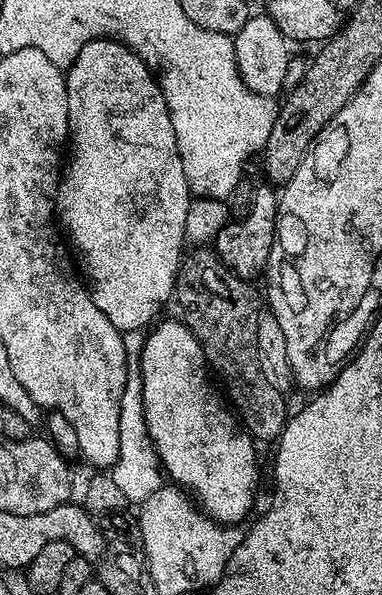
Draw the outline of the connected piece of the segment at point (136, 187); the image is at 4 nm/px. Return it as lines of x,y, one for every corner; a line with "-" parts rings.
95,39
82,45
82,51
78,53
78,57
74,57
71,67
67,68
66,71
66,97
68,98
68,143
70,150
66,155
66,166
62,171
60,186
57,187
54,196
58,223
66,232
67,242
70,244
79,266
81,263
85,273
88,274
89,280
87,279
87,282
90,284
94,305
98,305
98,309
102,309
102,313
106,313
106,317
110,317
110,325
114,325
122,333
138,331
147,328
161,314
159,311
163,309
164,302
167,299
169,302
173,298
176,290
176,274
180,268
180,260
186,251
184,237
186,233
186,209
190,209
193,196
189,192
186,173
182,169
182,157
178,153
178,141
174,137
174,125
170,121
170,109
166,105
166,97
162,93
156,76
152,74
152,70
141,61
140,56
135,55
119,39

